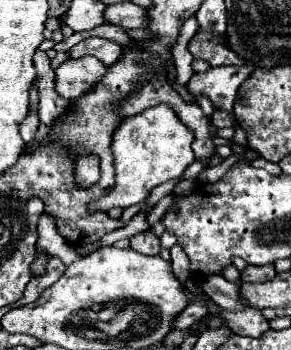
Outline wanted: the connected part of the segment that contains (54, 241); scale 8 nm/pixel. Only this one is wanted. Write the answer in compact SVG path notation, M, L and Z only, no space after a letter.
M45 212L39 218L39 248L47 250L49 254L55 254L57 258L63 258L63 262L67 266L79 258L75 254L75 250L69 244L65 244L63 236L59 236L59 232L55 228L55 220L49 212Z

